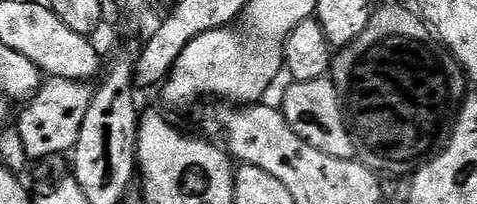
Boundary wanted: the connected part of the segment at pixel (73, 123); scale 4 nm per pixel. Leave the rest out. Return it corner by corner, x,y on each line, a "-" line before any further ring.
47,77
32,96
18,122
16,129
24,143
24,151
31,161
69,153
76,146
78,133
86,118
95,87
88,82
68,80
65,77

